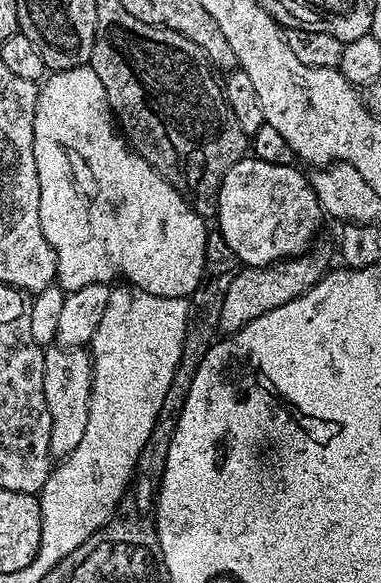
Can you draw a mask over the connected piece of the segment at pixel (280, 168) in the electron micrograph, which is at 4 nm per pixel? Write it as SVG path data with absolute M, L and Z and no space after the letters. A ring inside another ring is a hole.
M243 156L228 168L218 193L216 230L243 267L270 266L311 249L324 215L309 177L298 169L297 165L268 164L253 156Z

